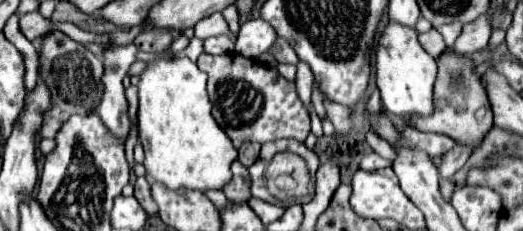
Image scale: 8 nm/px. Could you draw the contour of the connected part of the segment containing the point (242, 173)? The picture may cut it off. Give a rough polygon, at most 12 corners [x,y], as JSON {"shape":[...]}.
{"shape":[[233,161],[233,179],[223,187],[227,199],[245,203],[249,173],[241,161]]}

